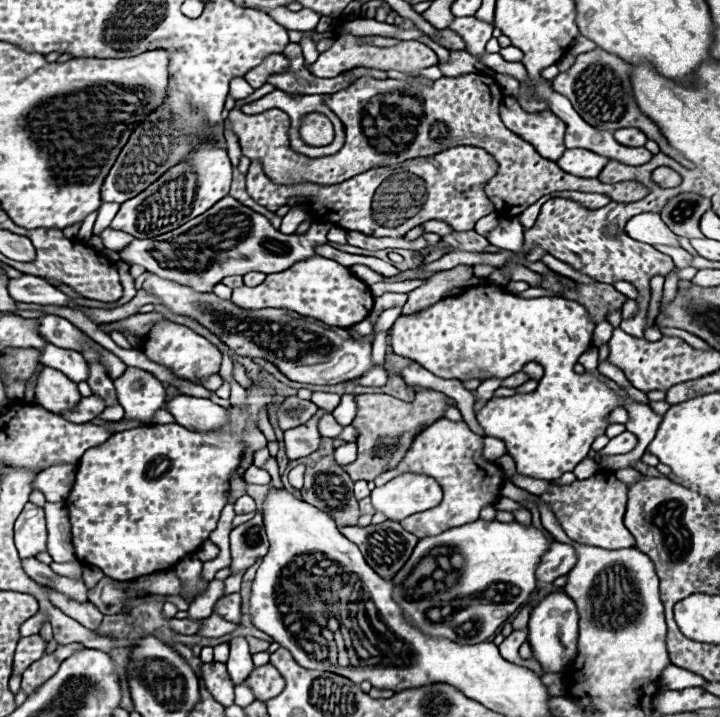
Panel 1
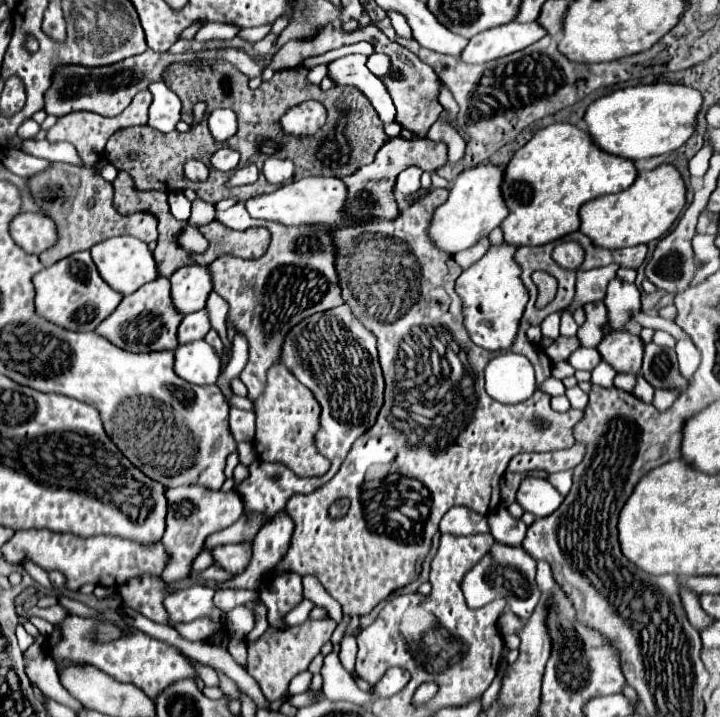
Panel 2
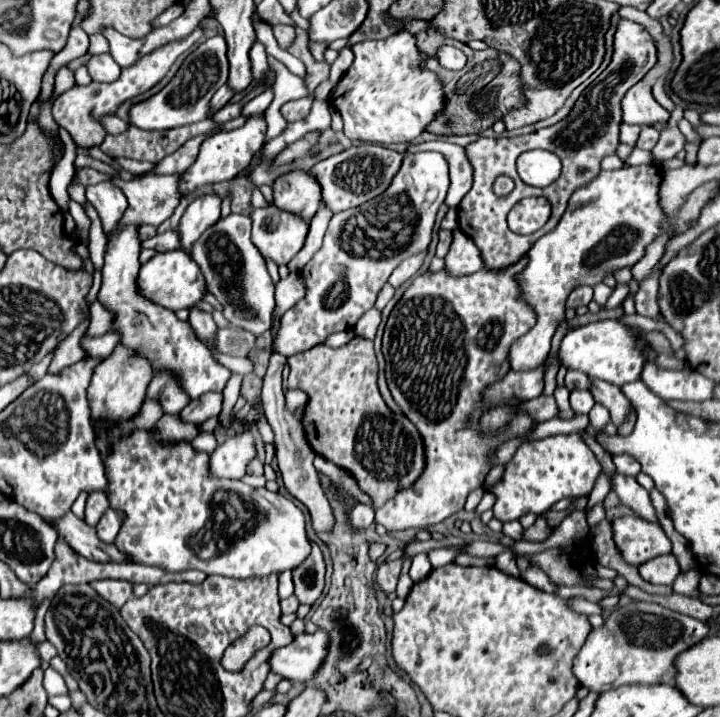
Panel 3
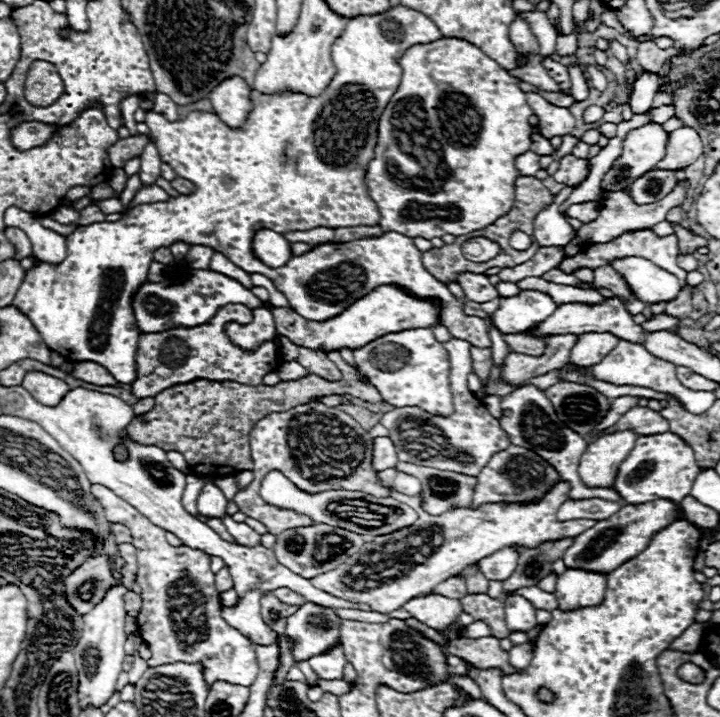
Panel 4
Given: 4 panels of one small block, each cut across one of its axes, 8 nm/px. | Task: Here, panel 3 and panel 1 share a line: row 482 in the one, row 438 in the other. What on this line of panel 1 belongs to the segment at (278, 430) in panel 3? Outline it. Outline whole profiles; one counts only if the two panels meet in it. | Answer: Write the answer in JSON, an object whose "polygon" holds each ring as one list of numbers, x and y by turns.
{"polygon":[[318,410,306,424,290,428,284,432,286,442,286,454,290,460,306,458,320,446,320,434,318,434,318,420,324,416,324,410]]}

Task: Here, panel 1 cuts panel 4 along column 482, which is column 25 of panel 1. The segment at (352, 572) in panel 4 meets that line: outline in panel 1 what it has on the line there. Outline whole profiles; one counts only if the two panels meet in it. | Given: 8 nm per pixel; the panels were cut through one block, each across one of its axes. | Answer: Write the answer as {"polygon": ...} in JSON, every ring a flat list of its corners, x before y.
{"polygon":[[28,502,14,524,14,544,20,558,32,558,46,550,46,520,44,508]]}

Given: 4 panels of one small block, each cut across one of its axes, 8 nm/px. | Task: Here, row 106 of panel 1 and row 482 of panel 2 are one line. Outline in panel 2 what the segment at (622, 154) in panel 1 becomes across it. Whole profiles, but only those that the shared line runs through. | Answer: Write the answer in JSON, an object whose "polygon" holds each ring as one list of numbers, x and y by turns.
{"polygon":[[566,470,566,472,560,472,560,474,550,474,548,480,550,480,552,486,558,488,558,492,562,496,566,496,570,492,570,488,572,488,572,474,574,474,572,470]]}

